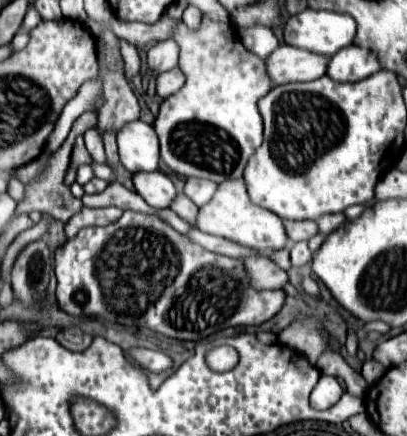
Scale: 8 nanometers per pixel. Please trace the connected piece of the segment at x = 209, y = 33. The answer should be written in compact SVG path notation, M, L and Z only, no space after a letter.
M203 17L199 29L189 29L181 21L173 29L171 39L179 45L179 67L185 73L187 81L179 89L179 93L163 99L153 125L161 145L161 159L171 171L183 177L203 177L215 183L239 179L243 175L247 159L263 141L263 121L257 111L257 101L271 89L271 79L267 77L265 63L243 47L239 37L235 35L231 21L213 21L209 17Z

